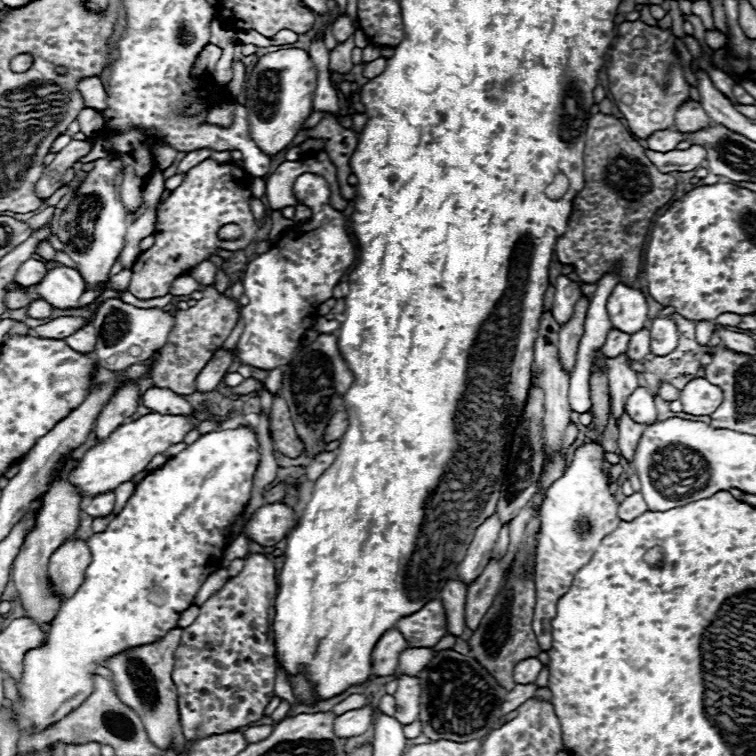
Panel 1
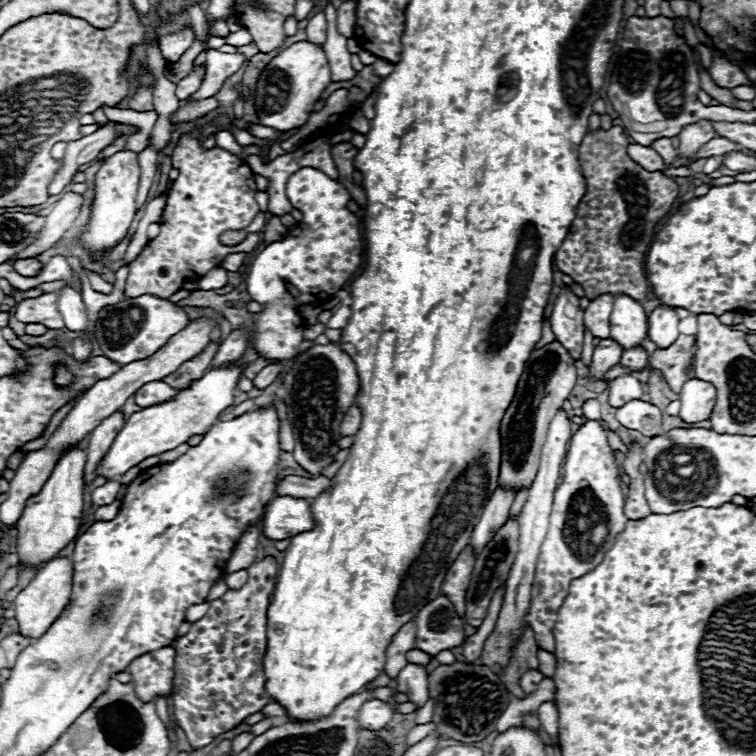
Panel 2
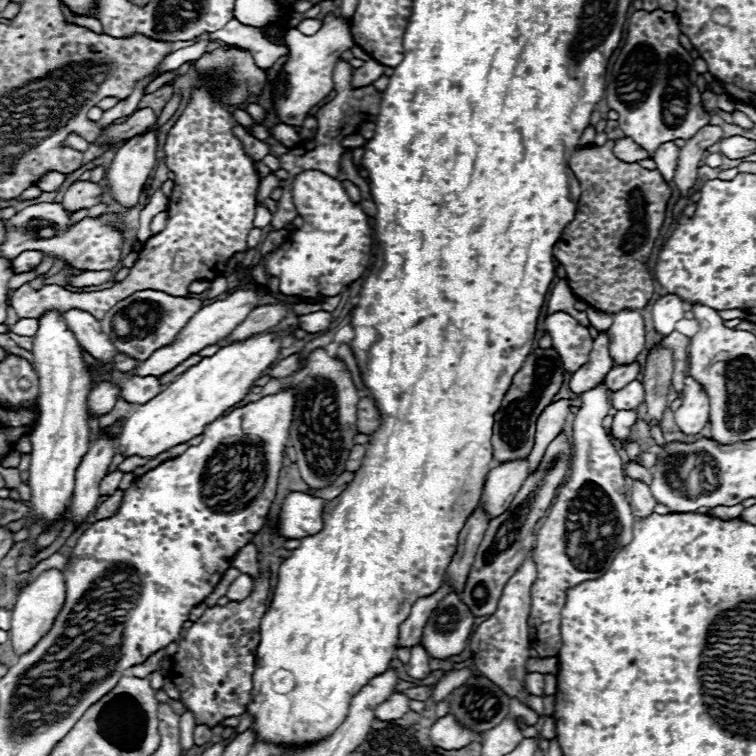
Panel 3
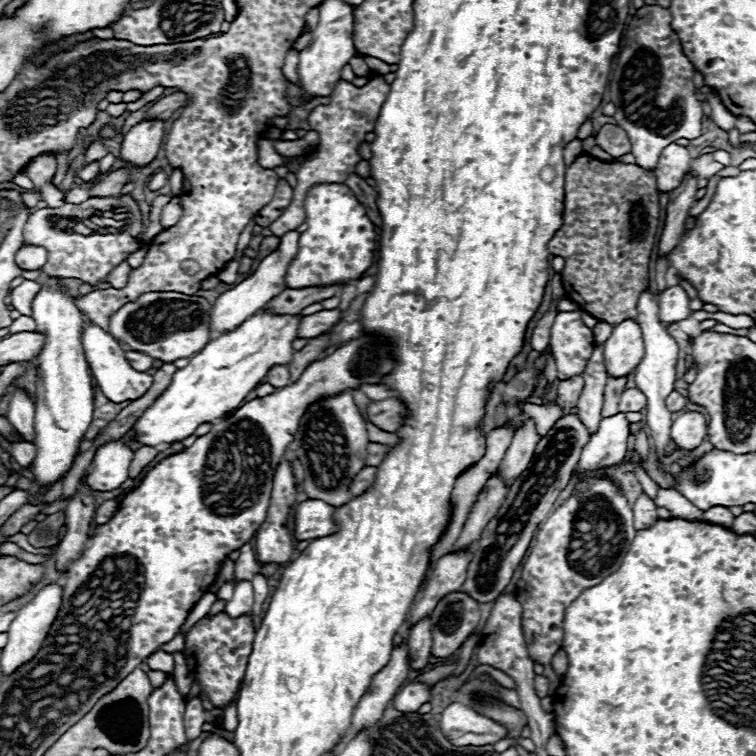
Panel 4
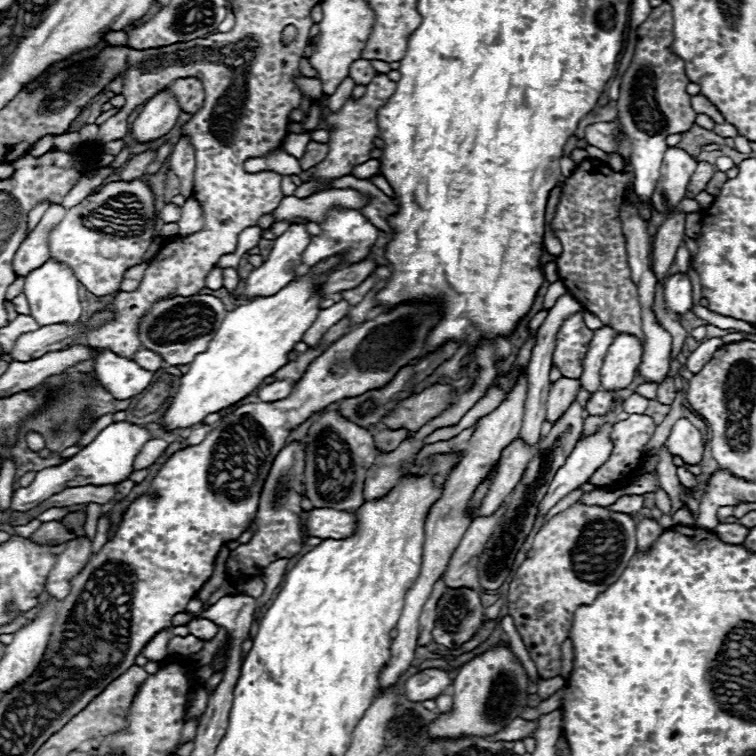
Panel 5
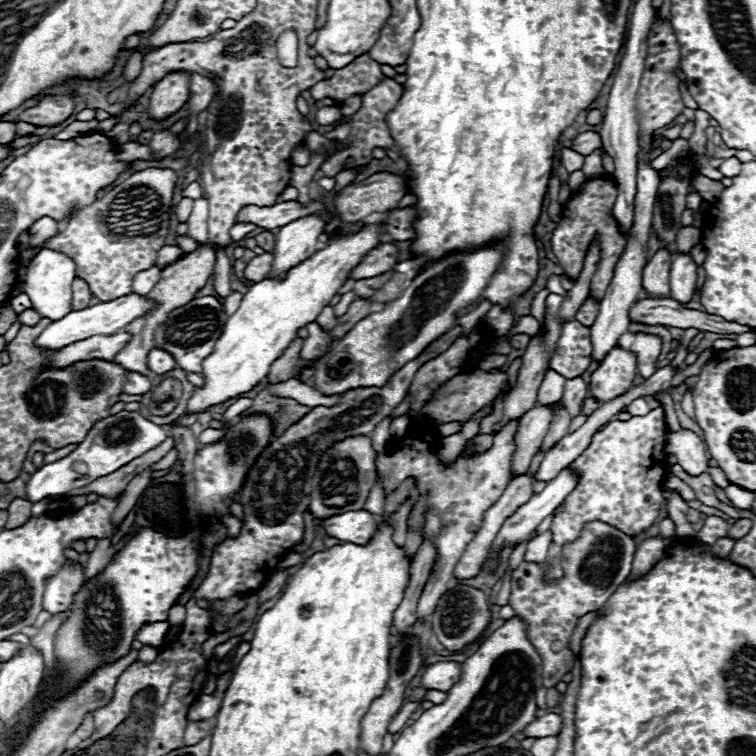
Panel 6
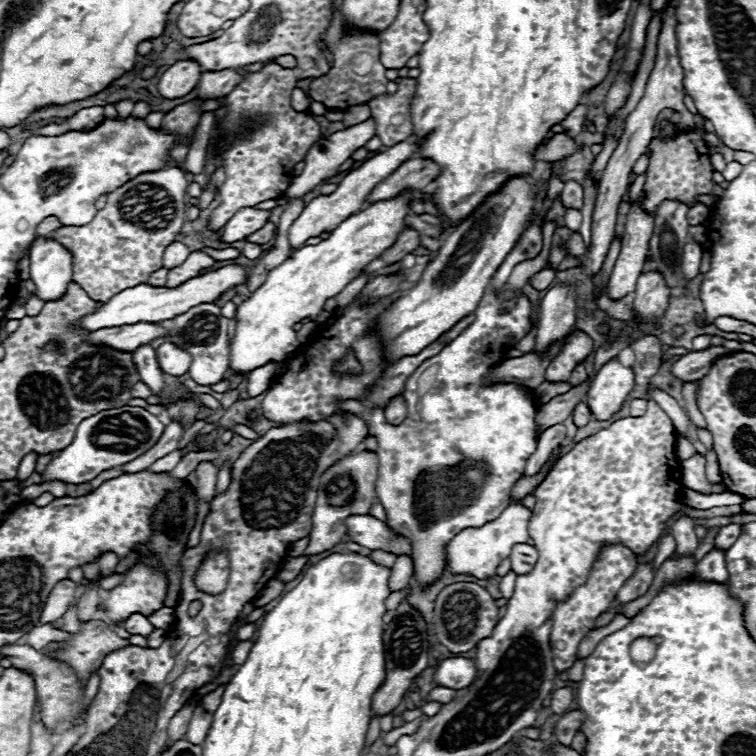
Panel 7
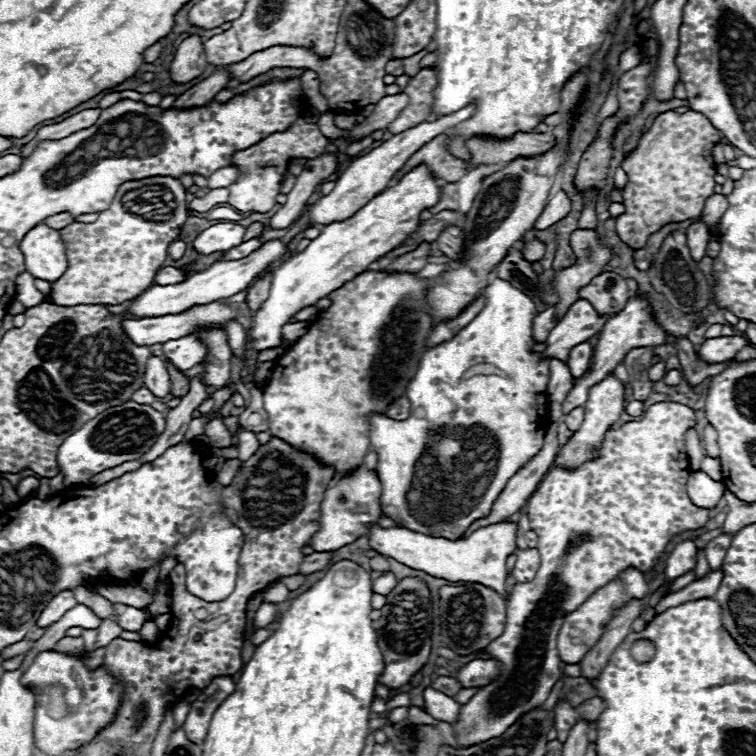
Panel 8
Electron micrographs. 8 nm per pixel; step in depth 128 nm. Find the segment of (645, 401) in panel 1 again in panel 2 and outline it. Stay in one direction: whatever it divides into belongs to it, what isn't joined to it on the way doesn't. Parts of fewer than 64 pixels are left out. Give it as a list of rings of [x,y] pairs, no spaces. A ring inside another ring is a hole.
[[[630,400],[622,408],[616,410],[616,420],[626,426],[642,432],[644,436],[658,436],[662,434],[662,412],[650,402],[644,400]]]

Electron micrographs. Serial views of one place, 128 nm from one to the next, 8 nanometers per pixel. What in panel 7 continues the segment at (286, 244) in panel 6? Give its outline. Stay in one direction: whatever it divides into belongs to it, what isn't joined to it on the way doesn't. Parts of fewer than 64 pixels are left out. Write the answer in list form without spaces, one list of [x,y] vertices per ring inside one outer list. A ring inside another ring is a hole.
[[[400,142],[392,148],[386,148],[384,152],[378,152],[374,154],[370,160],[362,162],[358,168],[350,170],[348,176],[338,184],[338,190],[330,196],[318,196],[314,198],[312,202],[306,204],[306,208],[302,210],[302,214],[292,222],[290,230],[288,230],[288,242],[290,242],[290,248],[300,248],[304,246],[304,242],[312,236],[320,236],[322,232],[330,232],[332,228],[336,228],[344,218],[348,218],[350,214],[362,210],[364,206],[364,200],[366,196],[370,194],[370,190],[380,182],[384,180],[386,176],[390,176],[404,160],[412,158],[412,154],[418,150],[418,144],[412,144],[412,142]]]

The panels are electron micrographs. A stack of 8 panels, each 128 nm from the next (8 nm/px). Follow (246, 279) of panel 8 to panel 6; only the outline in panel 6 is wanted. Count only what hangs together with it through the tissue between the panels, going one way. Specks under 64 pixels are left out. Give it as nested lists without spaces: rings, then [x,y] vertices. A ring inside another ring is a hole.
[[[128,294],[128,296],[120,296],[116,300],[110,300],[110,302],[100,302],[94,306],[88,306],[84,310],[74,310],[74,312],[66,314],[64,318],[50,322],[48,328],[44,328],[44,332],[34,340],[34,346],[46,348],[46,350],[58,350],[58,348],[64,348],[64,344],[72,344],[72,340],[84,340],[84,338],[96,336],[96,334],[114,334],[118,328],[130,324],[134,318],[144,316],[150,310],[152,310],[152,302],[148,302],[144,296],[138,296],[138,294]]]

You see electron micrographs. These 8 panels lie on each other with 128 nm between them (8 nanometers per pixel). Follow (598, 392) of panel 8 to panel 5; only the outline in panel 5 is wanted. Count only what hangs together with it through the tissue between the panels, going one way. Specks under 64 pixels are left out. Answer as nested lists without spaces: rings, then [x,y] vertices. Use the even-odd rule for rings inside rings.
[[[624,332],[618,334],[614,342],[608,346],[608,352],[604,356],[604,364],[600,370],[602,390],[626,388],[636,376],[640,360],[642,360],[640,340]]]

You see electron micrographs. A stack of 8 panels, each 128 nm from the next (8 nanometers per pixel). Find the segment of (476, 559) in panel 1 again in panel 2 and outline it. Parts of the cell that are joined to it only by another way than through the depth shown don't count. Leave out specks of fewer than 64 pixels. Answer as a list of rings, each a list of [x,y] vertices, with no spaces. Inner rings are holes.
[[[500,486],[498,490],[492,494],[492,498],[488,500],[480,522],[476,524],[476,528],[472,530],[472,538],[470,538],[470,546],[480,552],[484,548],[484,544],[488,544],[488,540],[492,540],[492,536],[506,524],[508,520],[508,512],[512,506],[512,492],[504,492]]]

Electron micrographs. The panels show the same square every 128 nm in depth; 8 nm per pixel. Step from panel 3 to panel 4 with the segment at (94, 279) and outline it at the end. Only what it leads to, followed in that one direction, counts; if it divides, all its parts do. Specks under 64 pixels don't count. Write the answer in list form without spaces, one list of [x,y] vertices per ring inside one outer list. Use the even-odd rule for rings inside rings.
[[[124,260],[124,262],[120,262],[110,274],[108,274],[108,278],[106,278],[106,282],[112,286],[112,288],[122,288],[124,284],[126,284],[126,280],[128,280],[128,274],[130,274],[130,266],[128,266],[128,262]]]

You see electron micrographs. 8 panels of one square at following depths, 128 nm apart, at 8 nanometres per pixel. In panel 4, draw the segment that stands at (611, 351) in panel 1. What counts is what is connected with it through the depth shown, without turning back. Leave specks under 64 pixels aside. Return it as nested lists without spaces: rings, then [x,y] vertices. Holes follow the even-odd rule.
[[[602,320],[594,326],[594,342],[596,342],[596,346],[604,346],[604,342],[608,340],[608,336],[610,336],[610,332],[612,332],[612,326],[610,324],[604,324]],[[580,374],[572,376],[568,380],[560,380],[558,382],[558,400],[556,400],[556,404],[560,404],[568,412],[570,408],[576,406],[576,400],[578,400],[582,388],[584,388],[584,378]]]

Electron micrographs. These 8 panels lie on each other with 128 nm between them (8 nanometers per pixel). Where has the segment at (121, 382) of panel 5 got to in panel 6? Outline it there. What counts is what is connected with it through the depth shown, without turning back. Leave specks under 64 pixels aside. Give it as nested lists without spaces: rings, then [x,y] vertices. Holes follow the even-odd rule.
[[[128,370],[126,382],[124,382],[124,394],[144,394],[148,392],[148,388],[152,388],[152,382],[148,376]]]

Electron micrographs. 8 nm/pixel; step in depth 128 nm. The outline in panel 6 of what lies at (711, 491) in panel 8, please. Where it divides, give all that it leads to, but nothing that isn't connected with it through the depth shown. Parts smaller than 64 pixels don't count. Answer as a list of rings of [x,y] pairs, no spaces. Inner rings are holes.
[[[680,428],[678,432],[670,432],[666,440],[668,456],[676,456],[678,464],[690,474],[698,476],[708,466],[708,450],[704,440],[692,430]]]

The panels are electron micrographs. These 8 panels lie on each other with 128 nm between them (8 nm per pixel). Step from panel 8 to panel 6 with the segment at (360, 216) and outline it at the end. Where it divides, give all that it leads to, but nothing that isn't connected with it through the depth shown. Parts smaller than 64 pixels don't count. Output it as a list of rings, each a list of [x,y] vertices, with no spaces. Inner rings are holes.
[[[364,226],[358,234],[340,238],[326,248],[314,252],[308,260],[290,268],[282,282],[262,280],[250,286],[244,294],[240,308],[228,316],[220,340],[214,344],[214,352],[204,358],[202,378],[204,386],[194,386],[188,398],[184,416],[202,414],[206,408],[222,404],[230,398],[252,390],[260,380],[268,376],[268,370],[276,358],[296,340],[298,330],[308,322],[314,322],[332,296],[346,282],[350,270],[364,258],[364,254],[378,246],[380,226]]]

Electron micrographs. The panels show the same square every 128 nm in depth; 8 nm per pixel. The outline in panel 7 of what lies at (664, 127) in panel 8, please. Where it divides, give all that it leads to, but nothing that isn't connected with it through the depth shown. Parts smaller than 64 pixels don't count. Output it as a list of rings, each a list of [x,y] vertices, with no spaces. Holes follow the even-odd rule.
[[[698,130],[694,132],[684,132],[678,134],[676,138],[670,138],[666,142],[652,140],[650,144],[652,156],[650,156],[650,166],[648,166],[648,176],[646,176],[646,200],[642,206],[654,214],[658,204],[666,198],[680,200],[688,206],[696,206],[698,194],[708,194],[714,186],[712,182],[712,164],[710,164],[710,154],[708,154],[708,144],[704,142],[702,134]]]

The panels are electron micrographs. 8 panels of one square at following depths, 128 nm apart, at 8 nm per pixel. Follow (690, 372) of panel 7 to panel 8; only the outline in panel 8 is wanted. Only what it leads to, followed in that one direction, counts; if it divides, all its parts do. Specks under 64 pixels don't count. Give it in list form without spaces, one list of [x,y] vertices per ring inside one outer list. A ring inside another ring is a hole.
[[[732,336],[732,338],[710,338],[706,340],[700,350],[696,352],[704,362],[708,364],[720,364],[726,360],[732,360],[742,346],[750,344],[744,336]]]

